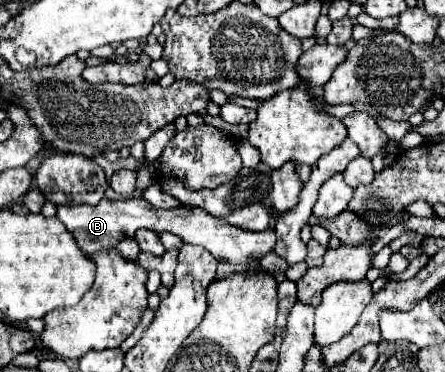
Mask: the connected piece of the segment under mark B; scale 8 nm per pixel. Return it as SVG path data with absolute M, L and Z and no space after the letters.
M103 198L95 206L57 206L57 218L67 226L67 230L73 234L75 242L81 246L85 254L93 254L97 250L111 250L115 248L121 240L133 238L135 230L147 228L155 232L173 232L185 242L195 242L203 248L207 248L217 260L229 260L233 264L243 264L251 272L257 272L257 266L249 262L249 256L257 258L259 262L267 252L275 248L275 232L273 230L263 230L263 232L249 232L249 230L239 230L237 226L231 226L229 222L223 222L219 218L213 218L201 208L189 208L189 206L179 206L171 210L161 210L151 206L143 198L129 198L129 200L107 200Z

